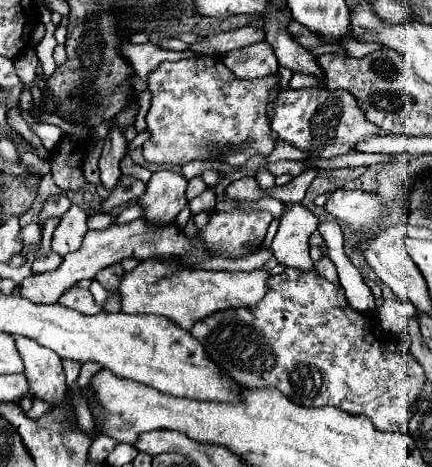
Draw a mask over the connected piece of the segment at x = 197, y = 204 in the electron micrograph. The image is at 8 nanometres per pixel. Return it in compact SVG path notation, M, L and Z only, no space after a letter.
M210 189L204 190L201 195L189 201L190 211L192 215L197 215L204 210L213 210L216 203L216 195Z

